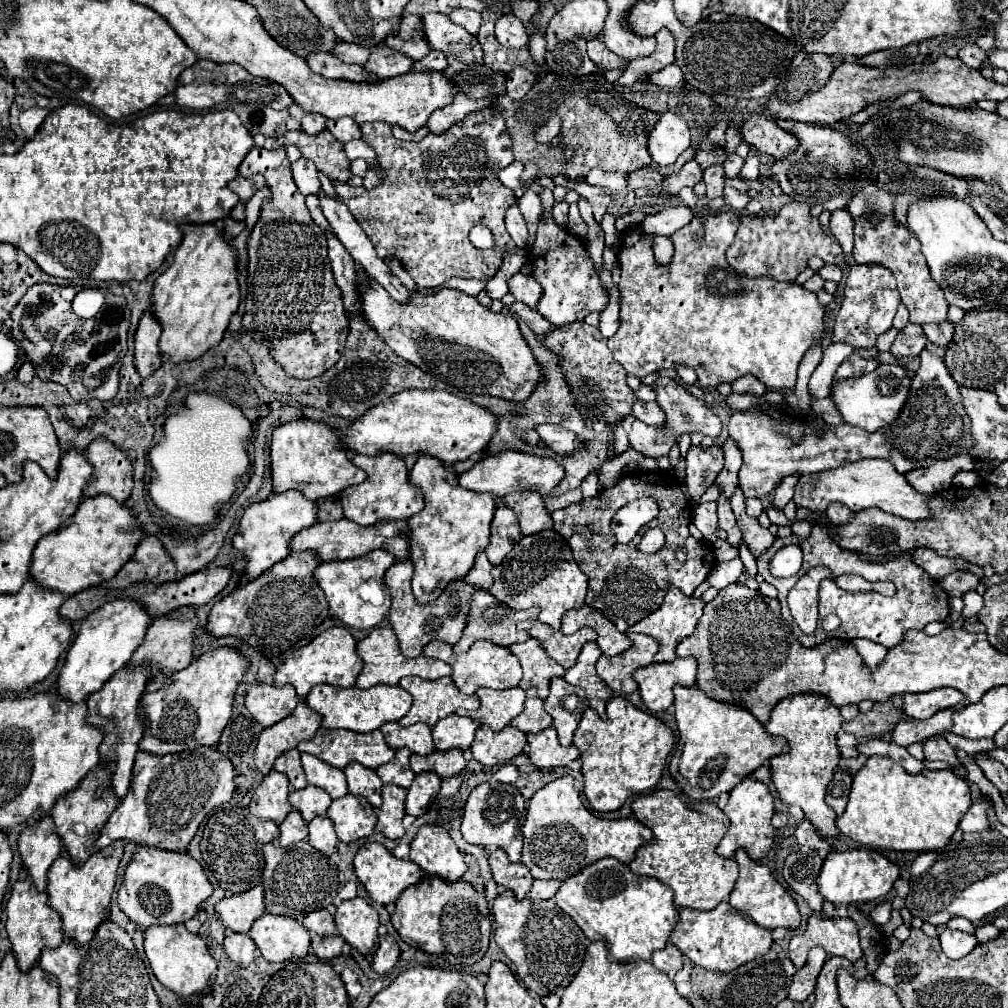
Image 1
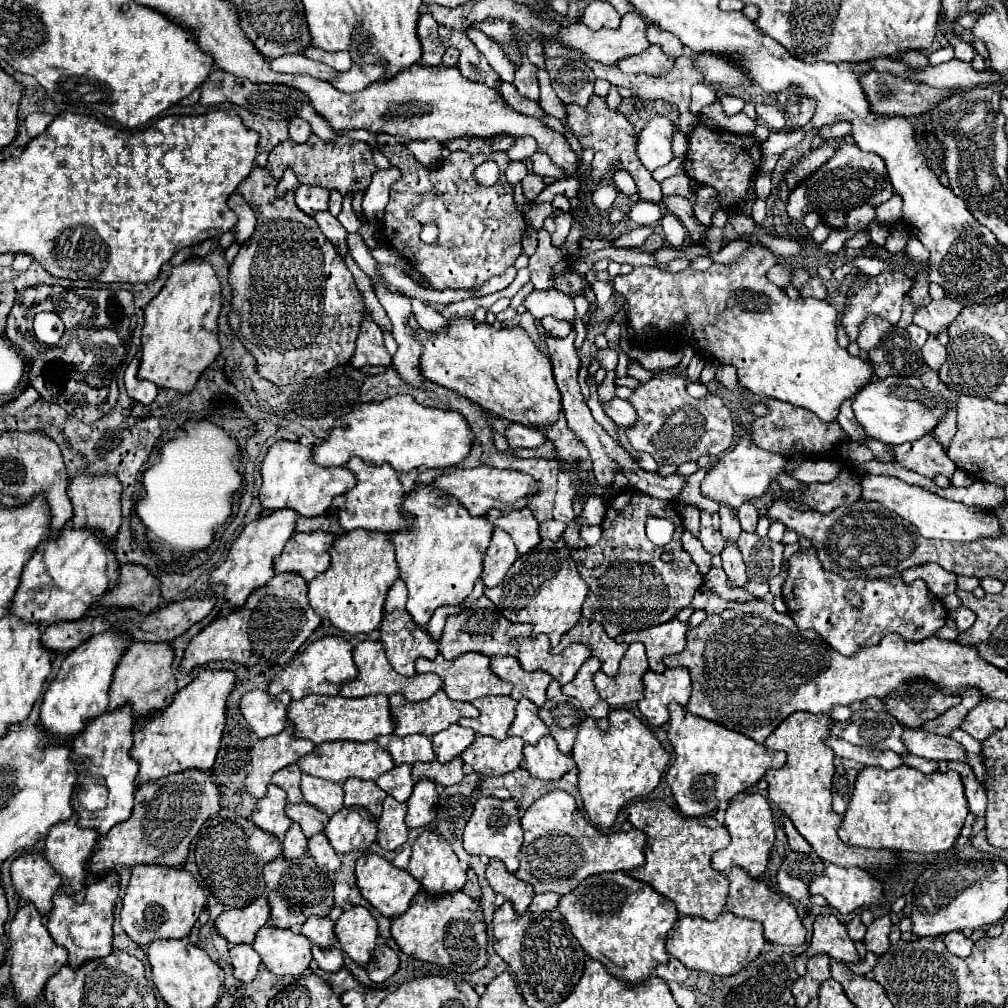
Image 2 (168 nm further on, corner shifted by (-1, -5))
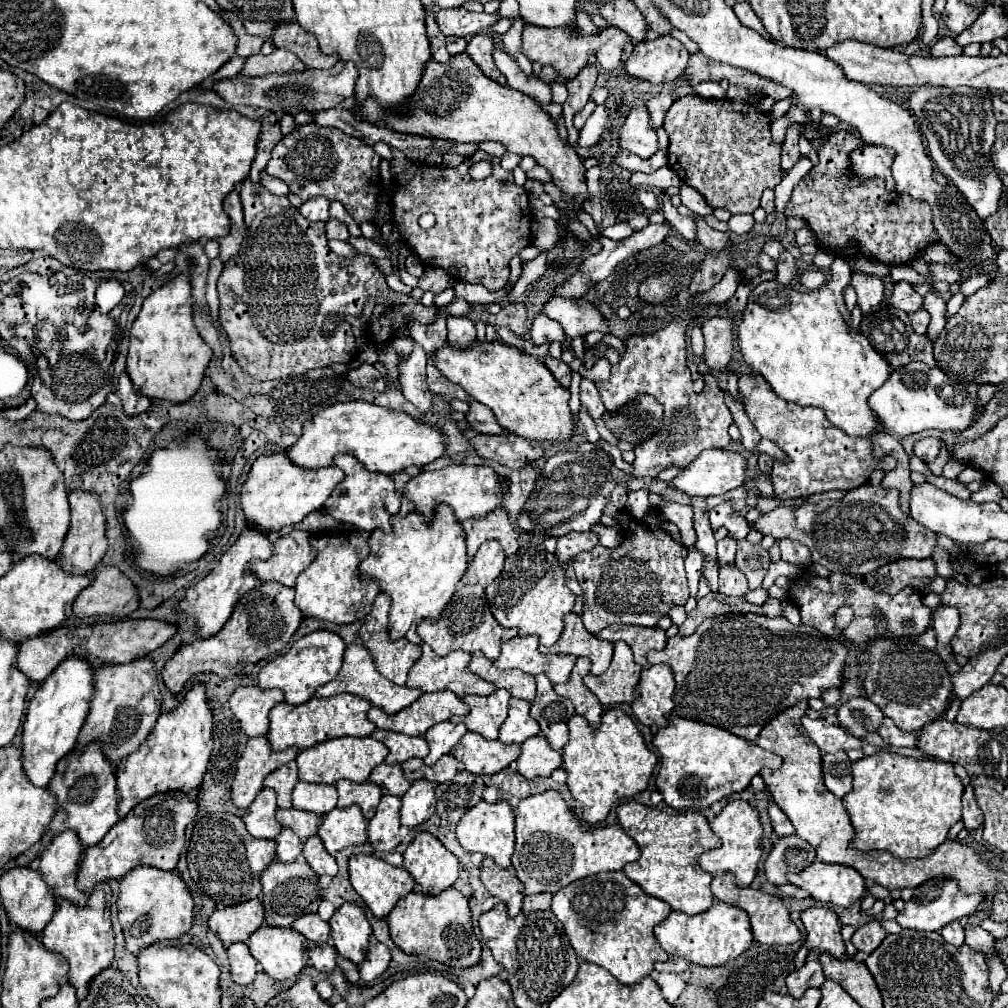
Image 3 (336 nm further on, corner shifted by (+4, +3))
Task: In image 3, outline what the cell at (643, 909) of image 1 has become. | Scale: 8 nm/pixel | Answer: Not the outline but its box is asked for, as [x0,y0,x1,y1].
[550,872,672,986]

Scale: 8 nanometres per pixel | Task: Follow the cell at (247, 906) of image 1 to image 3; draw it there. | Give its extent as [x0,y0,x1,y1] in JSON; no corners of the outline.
[208,898,264,946]

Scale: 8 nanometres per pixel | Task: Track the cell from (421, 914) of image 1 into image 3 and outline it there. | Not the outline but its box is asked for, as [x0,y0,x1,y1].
[386,888,482,968]

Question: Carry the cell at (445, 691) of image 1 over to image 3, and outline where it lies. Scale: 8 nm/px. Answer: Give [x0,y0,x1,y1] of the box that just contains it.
[368,692,468,736]

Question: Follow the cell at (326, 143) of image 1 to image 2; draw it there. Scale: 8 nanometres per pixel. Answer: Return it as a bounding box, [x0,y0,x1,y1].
[269,136,375,196]

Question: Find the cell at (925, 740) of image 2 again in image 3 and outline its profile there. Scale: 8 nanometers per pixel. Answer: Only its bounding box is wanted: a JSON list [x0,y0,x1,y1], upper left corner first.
[878,716,920,746]

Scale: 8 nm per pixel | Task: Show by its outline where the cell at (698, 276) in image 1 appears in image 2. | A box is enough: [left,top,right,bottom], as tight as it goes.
[613,243,873,422]

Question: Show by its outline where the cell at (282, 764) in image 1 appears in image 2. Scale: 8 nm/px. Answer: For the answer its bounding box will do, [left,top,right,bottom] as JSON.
[271,764,303,802]

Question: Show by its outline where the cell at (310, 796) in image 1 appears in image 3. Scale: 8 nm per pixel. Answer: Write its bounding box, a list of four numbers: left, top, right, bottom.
[276,808,322,842]

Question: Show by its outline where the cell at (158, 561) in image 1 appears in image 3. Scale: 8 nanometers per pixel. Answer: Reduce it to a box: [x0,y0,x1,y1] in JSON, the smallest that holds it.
[74,566,138,618]

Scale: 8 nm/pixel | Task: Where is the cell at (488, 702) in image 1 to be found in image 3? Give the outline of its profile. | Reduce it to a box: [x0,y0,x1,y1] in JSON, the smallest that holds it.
[452,690,510,740]

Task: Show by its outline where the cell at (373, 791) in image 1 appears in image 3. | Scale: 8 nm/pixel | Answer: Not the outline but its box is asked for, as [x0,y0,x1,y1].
[336,780,382,820]

